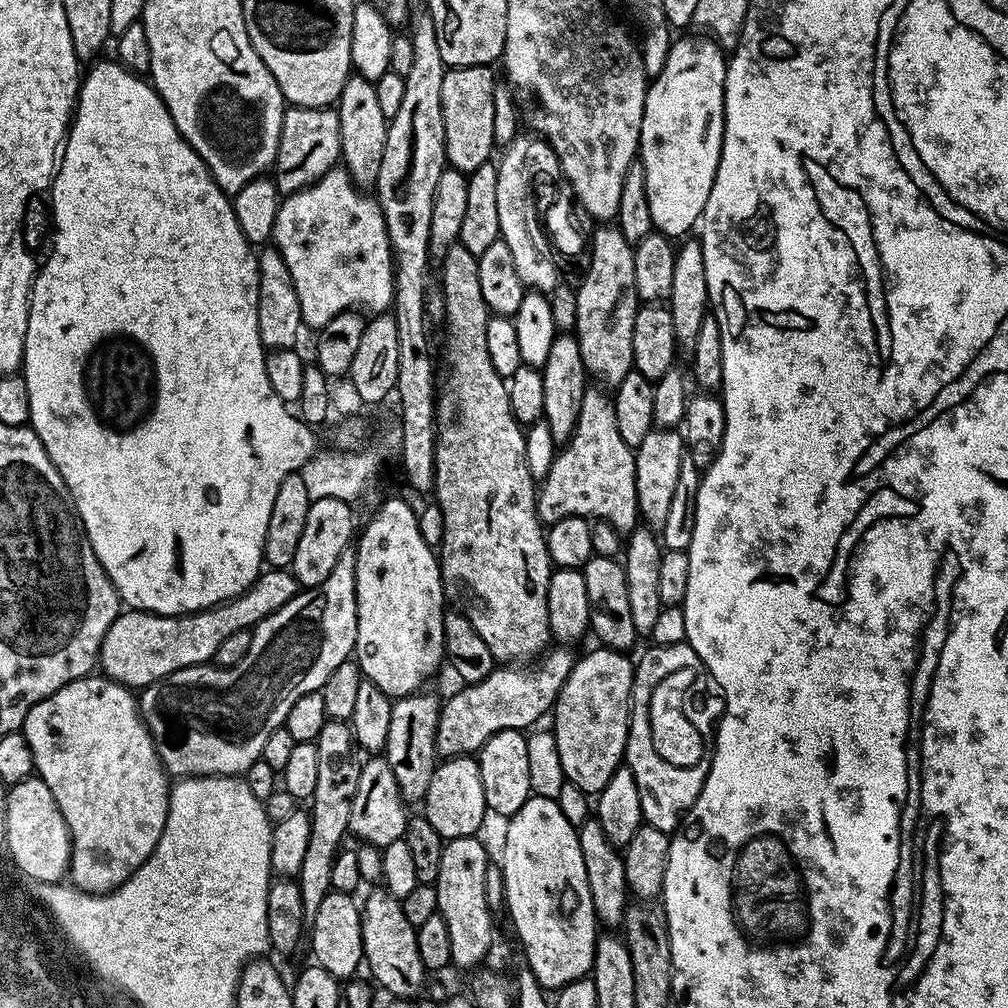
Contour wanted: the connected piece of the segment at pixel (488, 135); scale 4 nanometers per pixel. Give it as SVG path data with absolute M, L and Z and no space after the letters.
M479 64L469 68L448 68L442 78L442 118L444 119L444 159L447 167L465 174L478 170L494 156L494 90L497 77L492 77L491 67Z

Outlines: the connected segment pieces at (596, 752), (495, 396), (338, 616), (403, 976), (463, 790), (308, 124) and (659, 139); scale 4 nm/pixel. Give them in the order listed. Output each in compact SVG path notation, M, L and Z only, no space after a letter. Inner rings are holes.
M596 646L593 652L586 653L581 660L579 657L573 663L570 674L556 699L550 731L556 735L558 758L562 758L564 779L586 793L599 794L606 786L606 782L610 782L612 775L622 767L624 748L628 744L633 671L634 660L631 655L615 652L612 648Z
M459 242L452 244L442 258L444 269L441 270L440 281L438 281L440 293L444 295L444 318L442 321L442 327L444 327L444 374L442 370L442 379L439 381L438 395L436 396L436 453L434 454L432 492L434 493L434 503L442 510L442 526L444 527L442 540L438 545L440 580L444 583L445 597L451 603L452 600L456 603L453 604L455 611L463 612L466 618L470 618L470 626L474 626L474 630L478 630L478 634L482 634L482 642L486 642L486 646L490 646L490 654L497 662L528 662L539 657L549 647L548 587L554 565L548 553L548 542L545 529L542 527L542 518L536 513L538 488L526 466L525 429L517 420L516 415L512 413L505 377L500 376L498 370L494 370L494 365L490 362L490 354L486 350L486 326L490 319L490 313L486 302L482 302L482 286L478 282L476 258L474 254L470 254L470 250L466 250L466 246L462 246Z
M350 546L342 554L342 558L338 558L338 566L334 566L334 570L330 570L330 578L326 578L326 582L322 582L316 588L306 588L297 591L296 596L290 598L290 602L286 602L286 606L282 606L282 610L270 614L262 623L257 624L255 628L251 629L251 634L252 641L250 642L250 650L242 658L242 662L238 662L229 668L221 668L220 665L215 662L183 668L174 674L170 674L166 678L162 678L158 682L149 684L147 688L139 693L138 707L140 709L140 717L143 718L144 725L148 727L152 741L156 744L156 752L160 756L162 763L164 763L164 770L168 773L169 777L240 776L241 774L247 773L248 768L254 766L254 762L263 757L266 738L270 738L270 734L274 734L274 730L282 727L286 714L290 714L290 706L294 706L294 702L298 702L298 698L302 694L318 692L326 682L326 678L330 678L330 670L334 670L334 666L342 666L342 662L353 655L356 646L355 547Z
M376 886L376 889L360 904L360 921L364 964L372 971L371 979L377 985L380 983L389 992L389 997L398 1000L419 997L420 987L424 984L424 976L426 977L426 969L422 962L422 954L418 954L416 928L410 926L406 914L402 914L400 901L384 891L383 887Z
M471 755L454 756L437 763L430 790L422 801L422 814L438 830L445 841L477 835L486 817L486 798L482 794L482 774L479 759Z
M332 106L327 108L285 107L274 165L276 190L281 197L290 196L293 192L318 182L318 178L322 178L340 163L339 111Z
M696 35L700 36L692 36L689 40L673 39L669 43L666 62L649 83L642 110L638 162L644 168L646 202L650 202L651 222L655 231L672 240L685 237L686 232L691 227L693 229L703 216L706 198L710 198L710 186L714 186L724 141L726 52L707 35Z

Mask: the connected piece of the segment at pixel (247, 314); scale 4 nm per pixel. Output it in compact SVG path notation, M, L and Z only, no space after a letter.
M115 59L103 60L93 63L89 67L93 68L83 73L80 94L76 98L76 110L68 130L66 143L62 148L62 155L58 160L58 171L50 185L52 224L56 227L56 233L52 236L53 252L49 254L48 261L41 268L39 265L32 282L28 302L28 325L26 326L22 375L26 382L26 390L30 390L30 426L38 434L50 462L54 462L58 474L62 474L62 482L66 482L70 490L72 501L76 504L76 512L80 516L80 521L84 523L84 532L88 535L90 546L98 562L102 562L121 601L132 610L156 612L160 616L186 616L190 612L203 612L205 608L213 608L216 604L233 600L235 596L241 596L255 582L264 564L266 526L270 526L270 510L274 510L274 498L278 495L278 486L282 486L282 482L290 473L300 472L304 464L317 454L318 446L316 446L316 436L312 433L315 431L305 424L291 407L286 406L284 400L278 398L278 394L274 394L274 386L270 386L270 378L266 378L266 362L264 361L266 349L260 343L260 331L258 330L258 298L260 297L258 256L253 245L249 244L248 239L242 234L242 226L238 226L238 218L232 209L229 193L222 191L216 185L216 180L202 162L202 158L198 158L198 154L185 142L182 134L178 134L178 126L174 126L174 118L170 118L170 110L166 110L162 98L151 83L125 68Z

